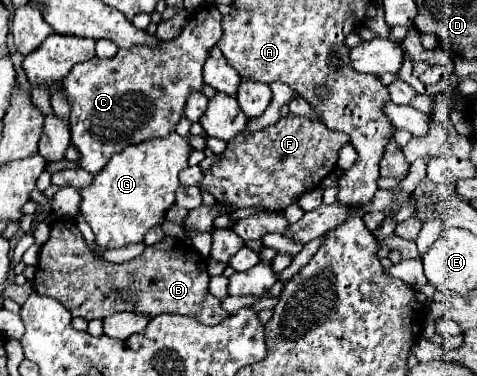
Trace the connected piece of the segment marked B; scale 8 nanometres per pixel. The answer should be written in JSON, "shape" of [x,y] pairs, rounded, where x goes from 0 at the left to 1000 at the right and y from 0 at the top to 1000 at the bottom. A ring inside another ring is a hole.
{"shape":[[[113,577],[105,593],[105,636],[84,662],[71,769],[80,785],[113,790],[151,838],[176,843],[180,854],[273,827],[302,843],[369,832],[407,843],[428,864],[457,864],[486,832],[474,832],[461,795],[440,785],[436,747],[440,731],[432,726],[423,678],[411,673],[411,662],[386,657],[373,636],[344,630],[327,652],[306,657],[294,684],[260,705],[239,705],[189,668],[155,577]]]}

